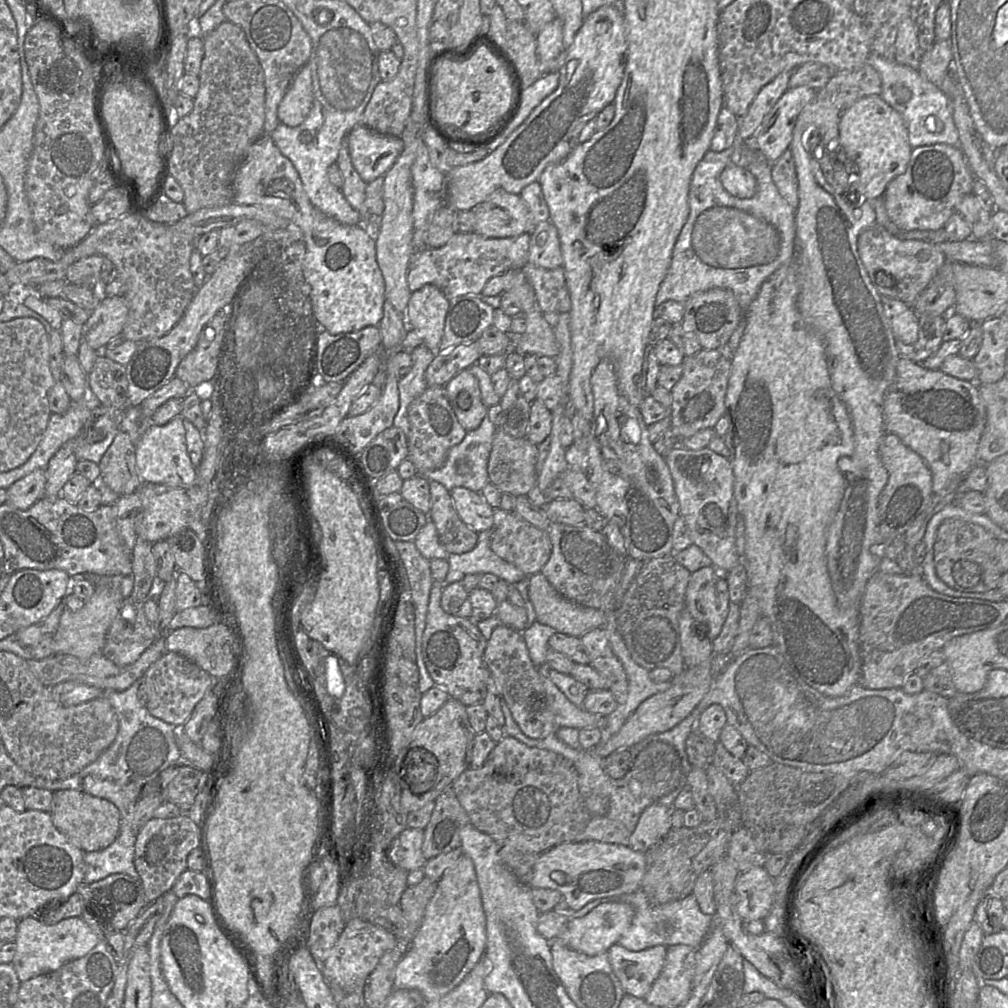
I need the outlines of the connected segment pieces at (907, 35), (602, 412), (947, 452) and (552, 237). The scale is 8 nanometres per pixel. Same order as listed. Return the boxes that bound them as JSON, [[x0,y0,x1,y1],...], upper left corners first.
[[894,14,923,70],[565,359,680,561],[883,357,987,493],[528,221,563,269]]

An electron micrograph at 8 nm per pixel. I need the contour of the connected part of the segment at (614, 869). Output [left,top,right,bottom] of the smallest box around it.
[530,841,645,911]

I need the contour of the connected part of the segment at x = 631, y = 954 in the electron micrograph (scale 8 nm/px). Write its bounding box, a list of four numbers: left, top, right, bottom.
[609,943,667,998]

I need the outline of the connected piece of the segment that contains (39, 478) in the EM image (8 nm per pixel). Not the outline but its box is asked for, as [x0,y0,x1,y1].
[6,468,45,510]

